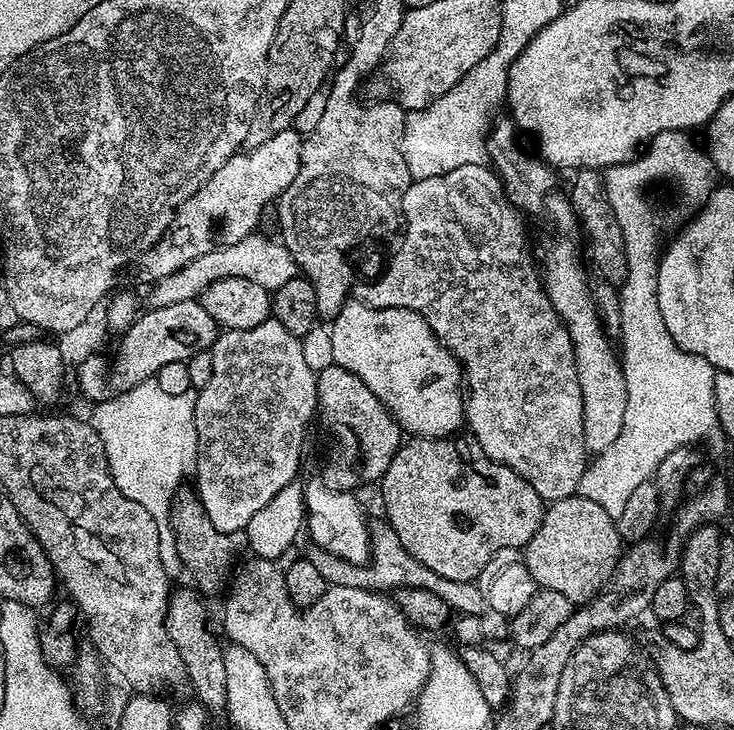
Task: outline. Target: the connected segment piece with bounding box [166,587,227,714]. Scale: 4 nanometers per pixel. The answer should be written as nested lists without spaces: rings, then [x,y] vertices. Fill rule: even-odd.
[[[191,587],[180,588],[168,597],[166,610],[166,630],[178,646],[182,657],[182,666],[186,666],[187,687],[196,695],[195,703],[209,713],[223,713],[227,706],[226,667],[223,662],[224,648],[212,637],[208,629],[208,618],[204,608],[196,601],[197,593]],[[192,592],[193,593],[192,593]],[[196,595],[196,596],[195,596]]]

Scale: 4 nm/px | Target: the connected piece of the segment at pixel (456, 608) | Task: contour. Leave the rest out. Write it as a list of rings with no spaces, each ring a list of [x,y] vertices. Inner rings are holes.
[[[387,525],[386,532],[386,549],[380,549],[380,546],[373,549],[372,560],[380,568],[386,568],[380,572],[373,574],[371,584],[376,588],[383,588],[382,586],[394,586],[393,588],[420,588],[429,590],[430,593],[437,594],[442,598],[445,605],[451,611],[459,615],[467,615],[477,617],[481,623],[482,634],[487,641],[491,640],[506,640],[510,634],[510,618],[504,614],[499,613],[498,610],[491,606],[490,602],[486,601],[485,595],[482,594],[479,585],[472,581],[468,582],[454,582],[453,579],[442,578],[441,575],[435,574],[434,570],[429,567],[424,567],[413,555],[410,555],[402,546],[401,538],[392,527]]]

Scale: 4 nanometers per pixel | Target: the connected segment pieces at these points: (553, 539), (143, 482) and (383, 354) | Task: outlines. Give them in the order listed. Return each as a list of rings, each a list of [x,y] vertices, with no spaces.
[[[579,494],[567,496],[561,500],[551,501],[544,509],[544,517],[534,530],[534,538],[524,545],[524,565],[526,570],[530,570],[530,578],[534,578],[537,589],[558,590],[558,594],[566,594],[573,605],[579,606],[588,603],[594,596],[600,595],[601,588],[608,583],[616,563],[620,561],[622,555],[622,541],[616,521],[602,506],[597,506],[590,502],[590,498],[582,498]]]
[[[153,378],[99,401],[90,415],[91,426],[104,447],[114,486],[130,502],[143,506],[157,522],[169,519],[184,475],[196,467],[196,395],[195,391],[166,394]]]
[[[349,302],[332,323],[331,363],[350,370],[388,408],[405,433],[418,436],[450,436],[465,427],[463,373],[459,361],[430,330],[420,313],[405,308],[375,308],[369,304]]]

